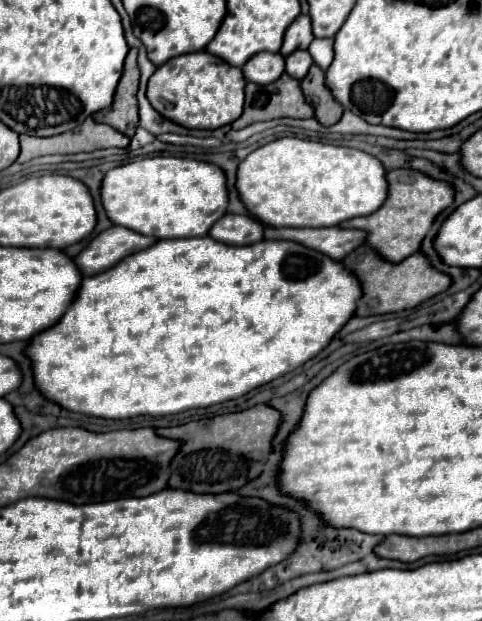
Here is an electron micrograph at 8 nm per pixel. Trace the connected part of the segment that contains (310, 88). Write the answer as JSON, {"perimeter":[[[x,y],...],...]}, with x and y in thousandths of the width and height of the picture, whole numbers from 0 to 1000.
{"perimeter":[[[658,103],[641,110],[641,119],[624,129],[624,142],[637,164],[654,174],[654,190],[670,203],[687,203],[707,193],[712,171],[687,155],[683,142],[674,138],[674,116]]]}

